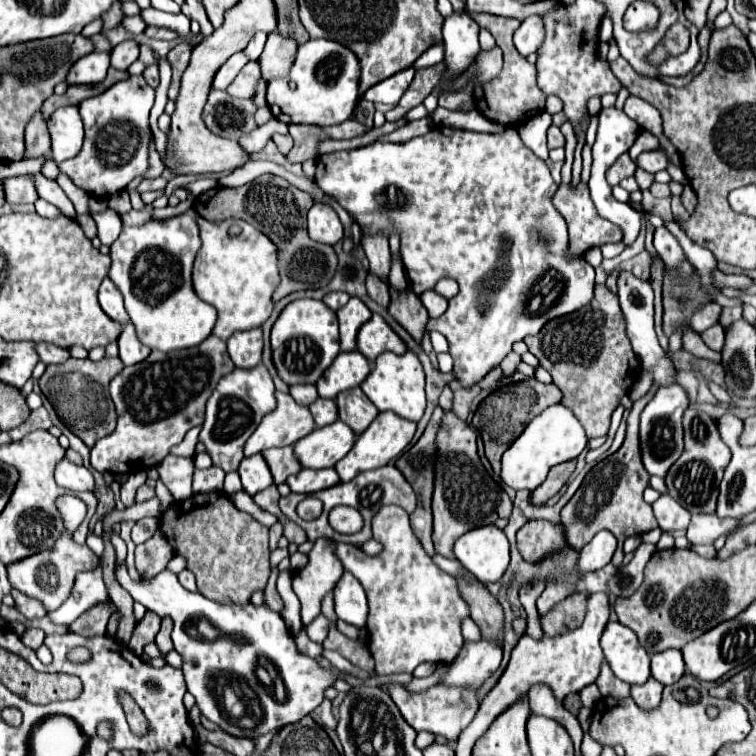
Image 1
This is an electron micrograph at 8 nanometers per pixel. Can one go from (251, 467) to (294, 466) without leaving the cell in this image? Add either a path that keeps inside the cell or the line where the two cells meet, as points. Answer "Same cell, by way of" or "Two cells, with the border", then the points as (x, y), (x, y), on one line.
Two cells, with the border (261, 453), (263, 455), (263, 458), (265, 458), (265, 460), (267, 461), (269, 468), (271, 469), (274, 485)

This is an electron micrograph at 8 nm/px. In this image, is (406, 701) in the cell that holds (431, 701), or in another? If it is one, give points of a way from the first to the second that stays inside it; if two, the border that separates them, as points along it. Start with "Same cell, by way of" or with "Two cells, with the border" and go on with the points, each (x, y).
Same cell, by way of (419, 698)

